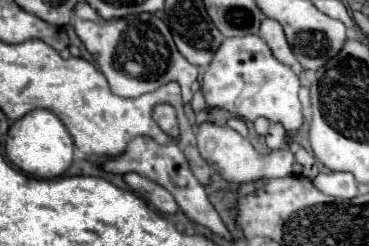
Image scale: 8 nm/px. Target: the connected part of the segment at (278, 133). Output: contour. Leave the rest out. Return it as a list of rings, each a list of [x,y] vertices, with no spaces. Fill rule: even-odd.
[[[271,124],[269,134],[267,134],[267,146],[273,150],[281,148],[283,140],[285,140],[285,128],[281,124]]]

